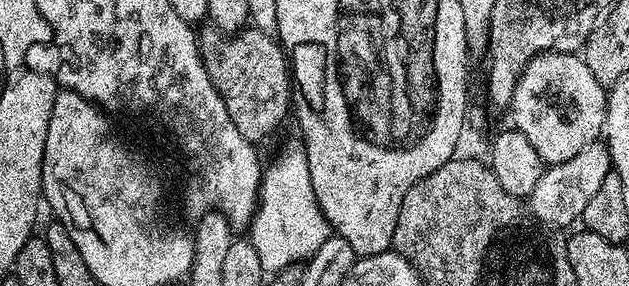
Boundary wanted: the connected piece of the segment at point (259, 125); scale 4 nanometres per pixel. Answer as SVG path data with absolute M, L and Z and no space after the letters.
M247 26L241 32L233 34L217 30L209 31L201 33L198 42L204 70L208 70L208 78L212 78L212 86L216 86L220 98L224 100L224 106L228 106L228 118L236 122L236 130L240 130L240 134L244 134L244 138L251 144L261 145L261 140L268 139L281 126L282 119L288 116L292 108L292 72L288 67L287 53L271 33L262 32L253 26Z

